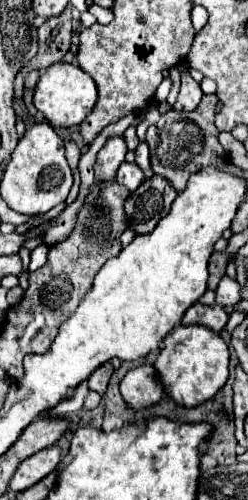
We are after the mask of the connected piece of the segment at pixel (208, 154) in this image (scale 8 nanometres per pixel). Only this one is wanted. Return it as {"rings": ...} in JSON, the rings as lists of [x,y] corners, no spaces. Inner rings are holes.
{"rings":[[[204,95],[200,105],[190,113],[176,113],[168,111],[160,117],[158,123],[150,125],[146,131],[146,143],[150,143],[150,159],[152,159],[152,171],[156,175],[162,175],[170,179],[170,183],[182,191],[188,177],[204,167],[210,165],[224,165],[228,163],[226,153],[218,141],[218,129],[214,125],[214,107],[218,97],[216,95]]]}

